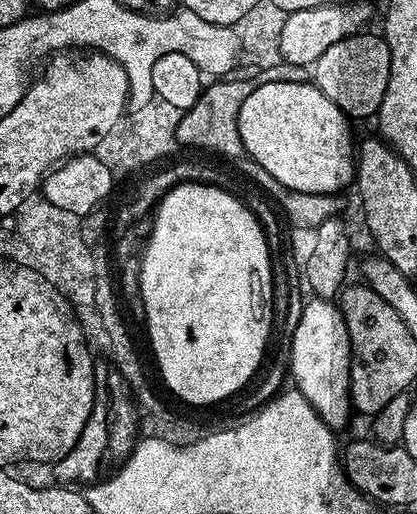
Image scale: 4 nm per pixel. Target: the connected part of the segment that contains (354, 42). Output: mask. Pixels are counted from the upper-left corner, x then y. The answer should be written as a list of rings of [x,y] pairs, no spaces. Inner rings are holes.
[[[358,32],[331,44],[311,67],[311,81],[320,88],[327,100],[334,102],[350,119],[372,119],[383,104],[387,80],[391,76],[391,52],[384,37]]]

